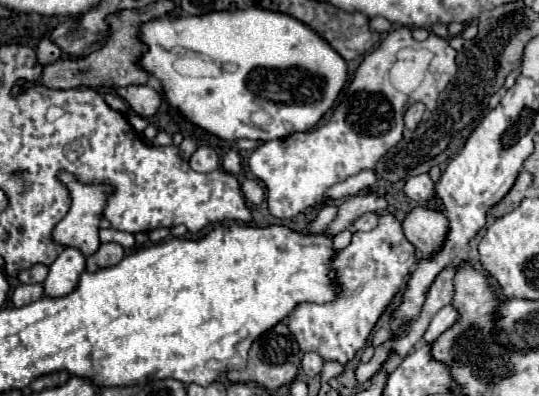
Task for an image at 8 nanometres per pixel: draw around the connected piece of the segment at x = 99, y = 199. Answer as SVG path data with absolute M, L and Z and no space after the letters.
M65 170L57 172L57 180L67 186L69 196L71 196L71 208L69 208L67 216L55 226L53 238L55 238L55 242L79 248L85 256L91 256L91 254L97 252L97 248L101 244L99 242L99 234L95 234L95 232L99 232L101 212L107 206L107 198L113 194L113 186L109 186L109 184L83 184L73 174L69 174Z

